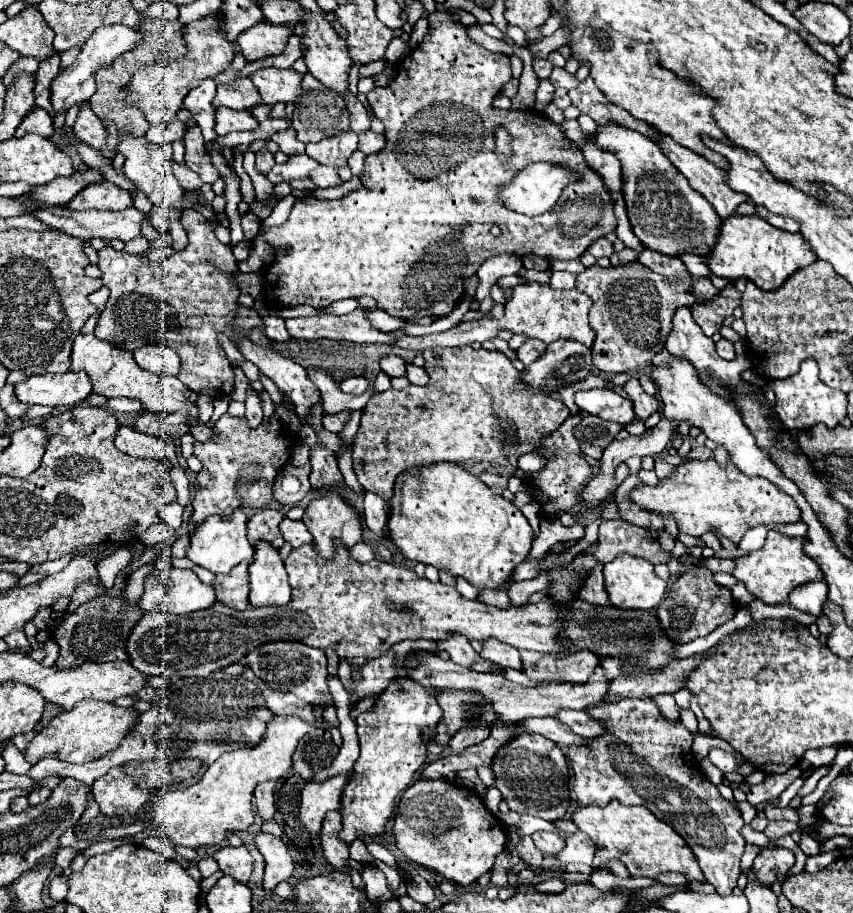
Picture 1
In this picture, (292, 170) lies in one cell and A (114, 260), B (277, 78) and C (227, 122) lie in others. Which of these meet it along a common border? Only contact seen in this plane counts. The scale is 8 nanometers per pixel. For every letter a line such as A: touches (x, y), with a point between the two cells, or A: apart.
A: apart
B: apart
C: apart

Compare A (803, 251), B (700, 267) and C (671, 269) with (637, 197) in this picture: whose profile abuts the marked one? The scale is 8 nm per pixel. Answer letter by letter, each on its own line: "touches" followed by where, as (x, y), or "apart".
A: touches (715, 238)
B: touches (691, 252)
C: touches (660, 251)

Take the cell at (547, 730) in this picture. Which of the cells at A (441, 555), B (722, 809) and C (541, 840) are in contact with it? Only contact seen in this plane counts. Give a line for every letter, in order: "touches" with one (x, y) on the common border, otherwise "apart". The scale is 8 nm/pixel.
A: apart
B: touches (577, 745)
C: apart

